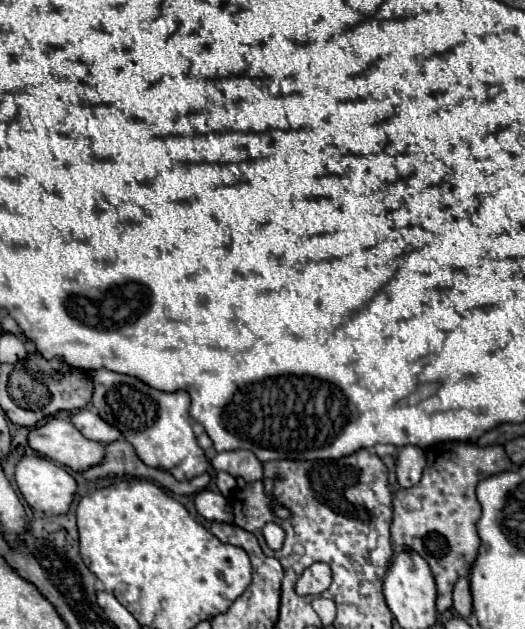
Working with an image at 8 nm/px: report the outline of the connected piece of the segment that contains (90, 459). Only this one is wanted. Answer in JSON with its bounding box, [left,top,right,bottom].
[28,418,104,470]

